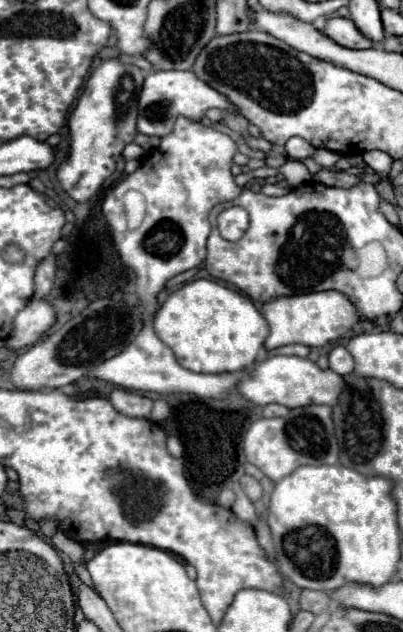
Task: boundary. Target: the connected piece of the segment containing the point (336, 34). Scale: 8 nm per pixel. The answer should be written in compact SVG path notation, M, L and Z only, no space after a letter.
M334 16L334 18L328 18L324 28L320 30L324 32L324 36L328 36L330 40L334 40L336 44L344 46L344 48L372 48L374 42L370 42L368 38L364 38L358 28L354 26L354 22L350 18L340 18L340 16Z

